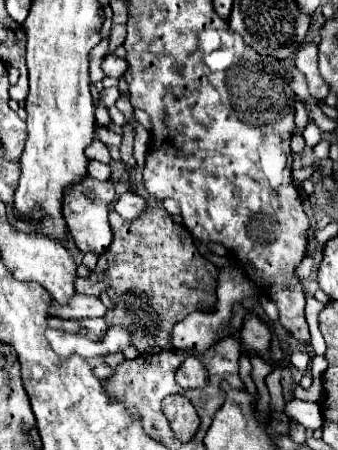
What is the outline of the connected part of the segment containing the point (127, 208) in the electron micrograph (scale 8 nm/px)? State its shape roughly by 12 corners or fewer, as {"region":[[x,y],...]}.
{"region":[[124,192],[114,210],[126,218],[138,218],[146,200]]}

